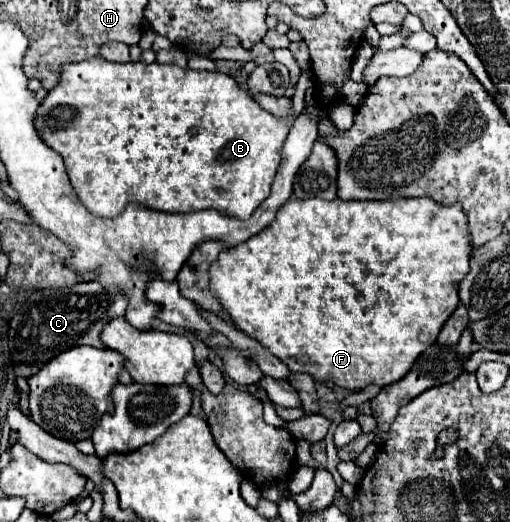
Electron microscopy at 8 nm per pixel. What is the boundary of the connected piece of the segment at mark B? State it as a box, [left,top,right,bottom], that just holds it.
[34,56,315,220]

